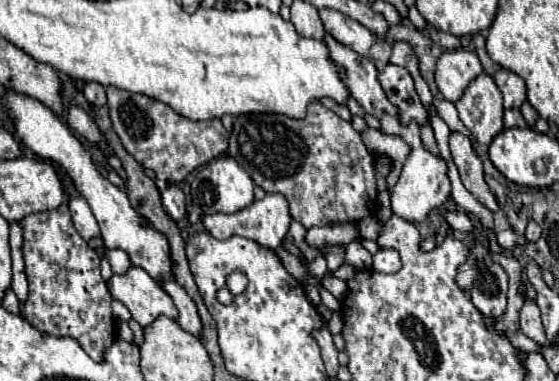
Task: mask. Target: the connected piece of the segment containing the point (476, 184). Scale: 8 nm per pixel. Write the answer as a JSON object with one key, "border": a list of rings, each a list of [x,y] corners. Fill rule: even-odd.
{"border":[[[451,132],[449,138],[449,146],[451,146],[451,156],[455,160],[455,166],[459,170],[459,176],[463,180],[463,186],[483,204],[487,206],[491,212],[497,212],[497,200],[491,194],[485,178],[483,178],[483,162],[481,158],[473,152],[471,142],[459,134],[459,132]]]}

